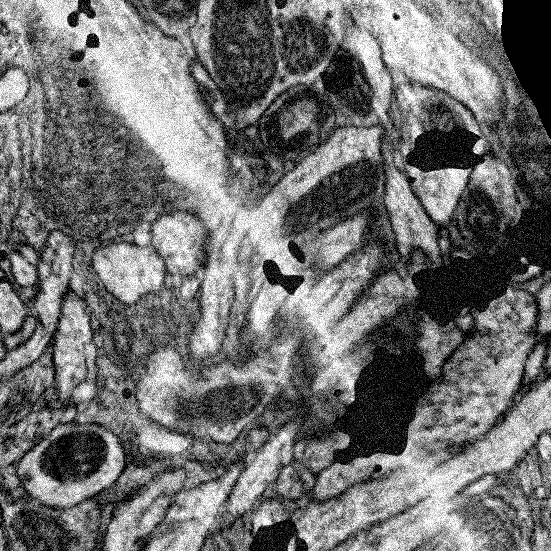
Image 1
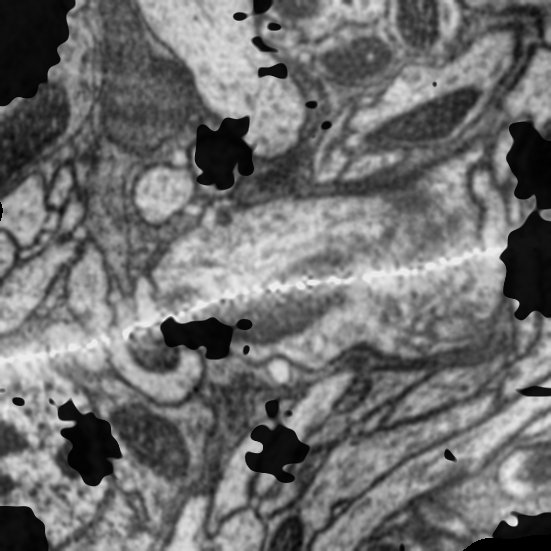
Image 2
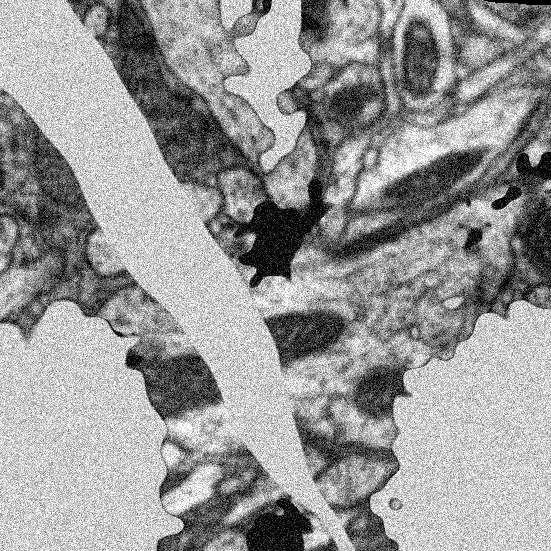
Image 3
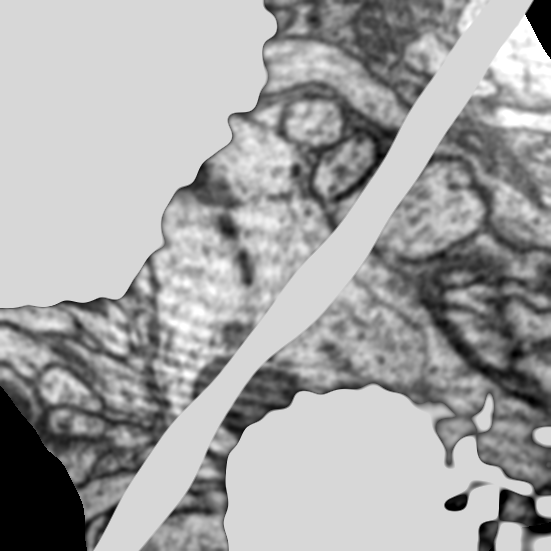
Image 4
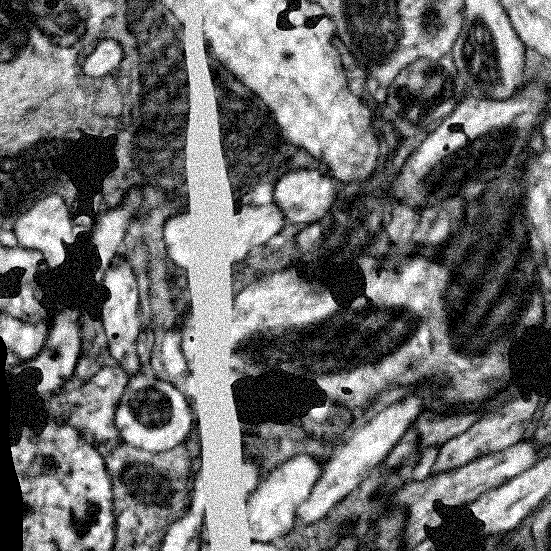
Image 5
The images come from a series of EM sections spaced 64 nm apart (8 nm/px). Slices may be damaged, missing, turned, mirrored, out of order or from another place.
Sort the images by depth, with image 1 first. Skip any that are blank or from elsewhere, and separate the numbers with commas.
1, 5, 2, 3, 4

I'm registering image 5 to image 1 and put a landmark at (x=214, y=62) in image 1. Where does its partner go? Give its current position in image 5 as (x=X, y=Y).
(x=342, y=23)

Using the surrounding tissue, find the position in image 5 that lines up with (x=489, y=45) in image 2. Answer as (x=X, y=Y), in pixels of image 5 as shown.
(x=543, y=80)

